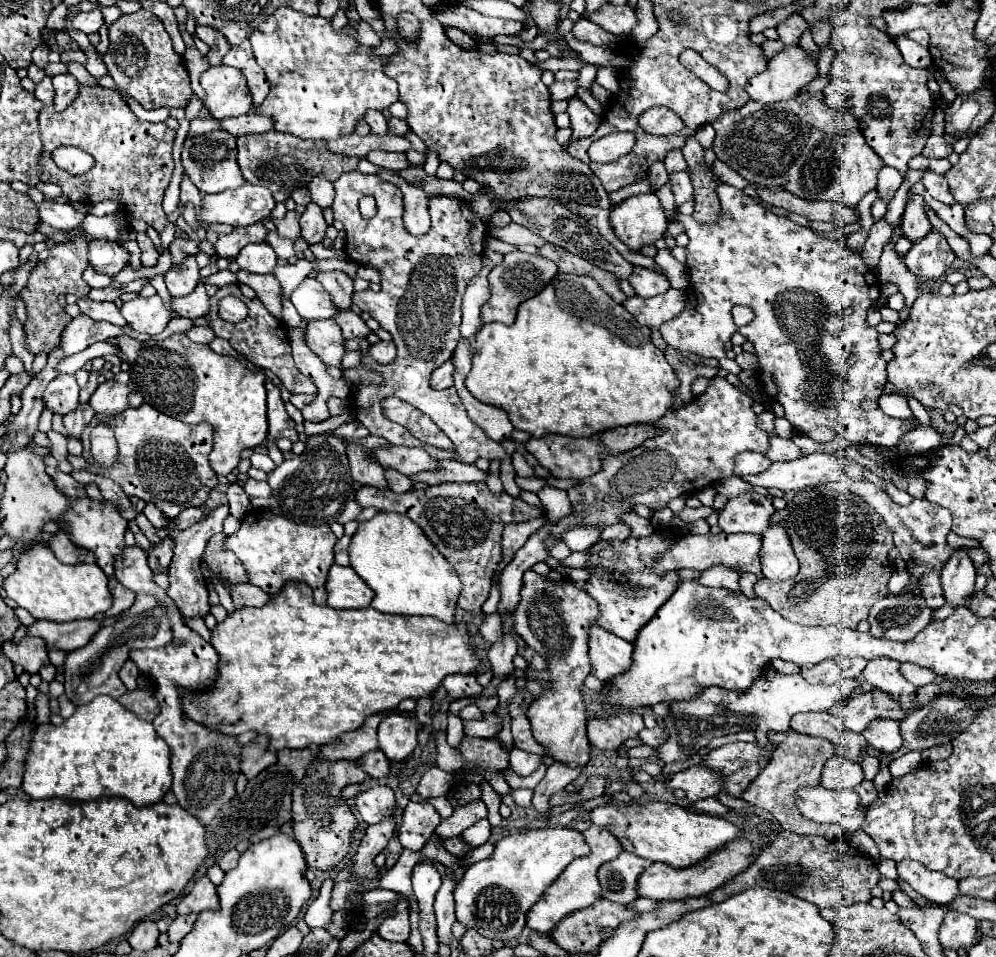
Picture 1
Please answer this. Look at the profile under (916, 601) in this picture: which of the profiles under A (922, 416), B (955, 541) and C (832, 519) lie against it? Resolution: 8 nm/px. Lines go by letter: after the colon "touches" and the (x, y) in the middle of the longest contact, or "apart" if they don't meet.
A: apart
B: apart
C: touches (874, 604)

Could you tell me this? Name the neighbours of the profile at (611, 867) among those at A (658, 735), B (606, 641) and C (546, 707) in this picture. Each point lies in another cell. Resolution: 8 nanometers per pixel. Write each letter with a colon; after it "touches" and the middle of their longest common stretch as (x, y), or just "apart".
A: apart
B: apart
C: apart

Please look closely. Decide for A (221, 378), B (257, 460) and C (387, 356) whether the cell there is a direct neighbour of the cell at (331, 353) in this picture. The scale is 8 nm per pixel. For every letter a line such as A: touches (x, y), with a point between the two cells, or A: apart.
A: apart
B: apart
C: apart

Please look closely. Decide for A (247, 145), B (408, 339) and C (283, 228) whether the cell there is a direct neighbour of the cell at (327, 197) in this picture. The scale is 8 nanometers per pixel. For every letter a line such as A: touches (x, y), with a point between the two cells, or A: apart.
A: touches (322, 175)
B: touches (334, 193)
C: apart

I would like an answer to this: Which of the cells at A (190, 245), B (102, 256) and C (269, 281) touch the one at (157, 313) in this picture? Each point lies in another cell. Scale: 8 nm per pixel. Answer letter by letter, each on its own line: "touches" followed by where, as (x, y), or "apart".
A: apart
B: apart
C: apart

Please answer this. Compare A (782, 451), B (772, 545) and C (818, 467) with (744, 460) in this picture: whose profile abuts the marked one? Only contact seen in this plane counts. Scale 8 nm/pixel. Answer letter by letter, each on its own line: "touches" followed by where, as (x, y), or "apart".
A: touches (768, 458)
B: apart
C: touches (758, 472)

